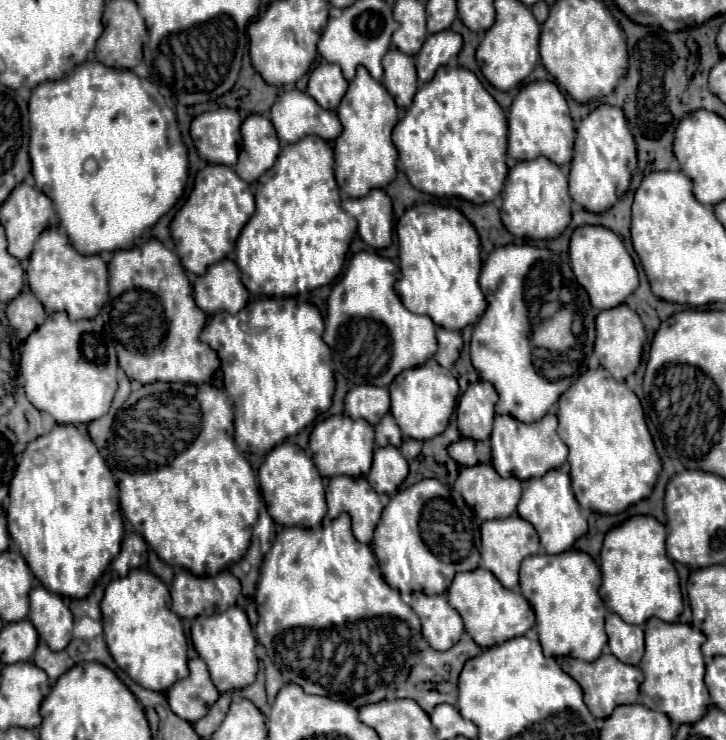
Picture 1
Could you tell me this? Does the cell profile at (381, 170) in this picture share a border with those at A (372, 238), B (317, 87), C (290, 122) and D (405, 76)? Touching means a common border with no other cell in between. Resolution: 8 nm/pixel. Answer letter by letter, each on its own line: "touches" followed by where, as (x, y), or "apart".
A: touches (363, 195)
B: touches (342, 97)
C: touches (340, 126)
D: touches (391, 95)

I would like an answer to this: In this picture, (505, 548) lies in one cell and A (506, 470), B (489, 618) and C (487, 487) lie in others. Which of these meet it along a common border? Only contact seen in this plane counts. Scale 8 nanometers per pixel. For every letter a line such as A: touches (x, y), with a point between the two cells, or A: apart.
A: apart
B: touches (498, 579)
C: touches (499, 517)

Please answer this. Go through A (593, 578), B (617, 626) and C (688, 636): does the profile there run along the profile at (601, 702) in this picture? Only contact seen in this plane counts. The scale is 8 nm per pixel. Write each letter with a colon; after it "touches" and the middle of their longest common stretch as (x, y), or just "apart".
A: touches (581, 658)
B: touches (620, 659)
C: touches (640, 683)

